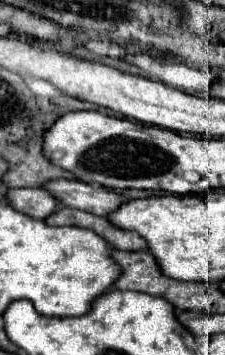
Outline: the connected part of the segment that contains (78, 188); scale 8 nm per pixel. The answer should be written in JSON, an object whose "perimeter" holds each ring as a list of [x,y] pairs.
{"perimeter":[[[54,180],[54,182],[48,182],[44,188],[50,190],[60,204],[86,210],[104,218],[110,216],[126,202],[126,198],[116,194],[114,190],[92,186],[78,180]]]}

